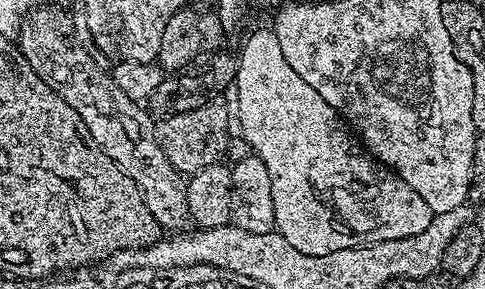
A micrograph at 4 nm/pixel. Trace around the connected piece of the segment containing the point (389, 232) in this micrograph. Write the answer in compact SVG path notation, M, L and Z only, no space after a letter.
M271 27L260 28L249 31L243 41L244 49L239 49L237 62L237 74L234 83L236 90L236 108L234 104L234 116L240 119L240 132L244 135L244 140L249 144L251 151L264 163L266 170L270 174L270 194L274 198L274 222L275 231L280 233L290 246L295 246L297 250L302 250L302 254L330 254L334 250L346 250L347 248L360 248L363 244L373 244L374 242L386 242L394 238L410 238L414 234L422 234L426 226L430 226L433 212L426 202L422 202L420 195L415 190L410 190L402 178L398 178L395 172L385 168L383 164L377 162L357 141L353 133L349 131L338 113L336 113L318 94L318 90L313 90L299 74L294 74L294 69L290 67L290 62L286 62L282 55L282 46L278 46L278 38Z

